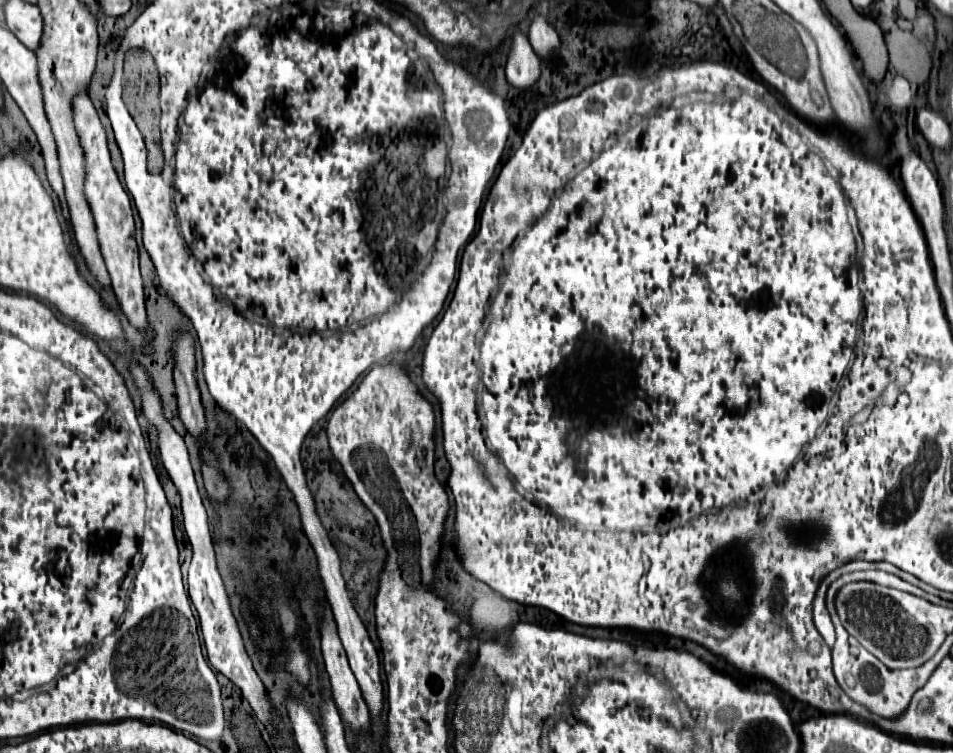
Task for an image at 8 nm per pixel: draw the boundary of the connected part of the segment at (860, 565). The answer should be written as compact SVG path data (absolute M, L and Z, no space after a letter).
M853 560L853 562L847 562L847 564L839 566L837 570L829 572L829 576L823 578L821 584L823 584L823 588L827 588L837 576L841 576L841 574L845 574L845 572L851 572L851 570L867 570L867 568L871 568L871 562L865 562L865 560Z

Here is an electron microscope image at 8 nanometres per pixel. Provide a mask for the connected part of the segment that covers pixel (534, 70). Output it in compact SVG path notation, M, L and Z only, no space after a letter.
M517 30L513 34L511 52L507 56L507 66L505 66L507 82L515 88L531 88L539 78L541 72L539 68L541 60L535 54L533 46L529 44L529 38L521 30Z

